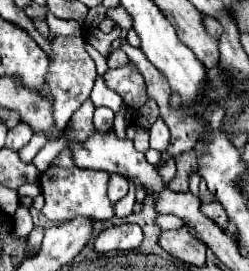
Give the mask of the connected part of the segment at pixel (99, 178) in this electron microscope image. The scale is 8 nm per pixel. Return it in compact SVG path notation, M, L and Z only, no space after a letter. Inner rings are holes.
M63 149L53 159L49 169L41 175L41 191L45 197L43 215L53 223L71 221L73 217L89 217L93 221L111 219L115 215L115 209L107 197L107 183L109 183L109 173L79 169L77 165L73 165L73 155L69 153L69 149Z

